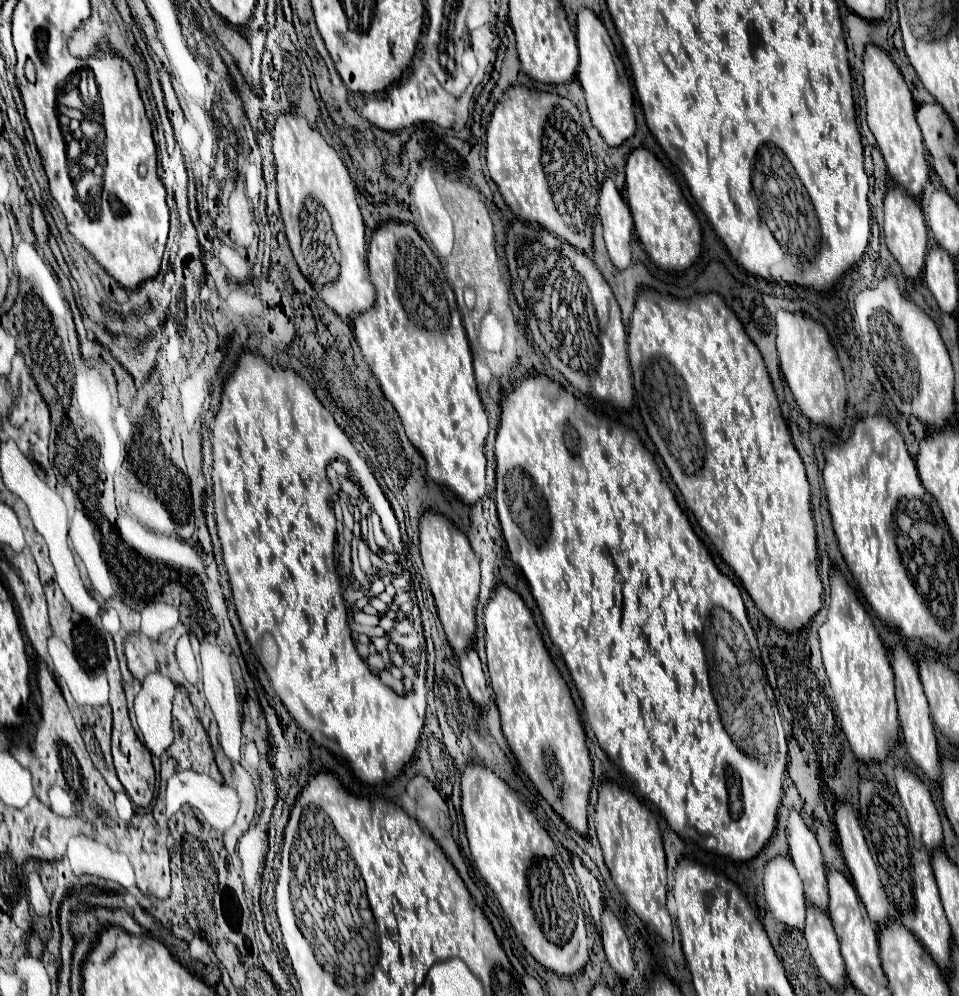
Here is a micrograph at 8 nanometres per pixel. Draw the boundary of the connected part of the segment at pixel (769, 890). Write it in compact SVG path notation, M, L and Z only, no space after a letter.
M776 856L764 866L764 898L778 922L792 928L804 926L806 898L802 880L788 856Z

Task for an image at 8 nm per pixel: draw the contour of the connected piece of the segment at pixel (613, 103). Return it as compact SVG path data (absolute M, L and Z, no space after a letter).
M580 8L578 20L576 20L576 40L580 48L578 80L586 92L586 104L588 104L592 124L600 130L602 138L610 146L620 146L636 132L636 118L632 112L634 98L632 98L632 86L628 76L624 76L622 80L622 76L616 70L612 54L604 44L604 34L606 34L606 28L600 22L600 18L590 8Z

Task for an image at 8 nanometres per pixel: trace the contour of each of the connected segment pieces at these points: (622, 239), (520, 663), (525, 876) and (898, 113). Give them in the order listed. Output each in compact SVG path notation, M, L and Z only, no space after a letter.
M610 178L602 184L602 190L598 194L598 214L604 228L606 248L614 266L628 268L634 224L626 200Z
M502 582L484 608L484 626L488 674L510 750L556 814L560 814L570 828L586 834L592 760L570 688L558 674L532 612L526 608L520 594Z
M474 762L462 772L462 816L472 860L496 894L520 942L548 970L558 976L574 976L588 962L584 912L568 892L548 832L492 768Z
M868 44L864 52L864 96L866 96L866 120L880 146L880 152L886 160L888 174L906 188L912 196L920 196L924 184L930 176L930 166L926 160L922 132L916 122L916 104L912 92L904 82L898 66L892 58L876 44Z

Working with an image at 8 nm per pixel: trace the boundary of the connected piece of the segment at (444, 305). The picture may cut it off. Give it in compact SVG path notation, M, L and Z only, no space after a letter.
M388 220L380 224L370 238L368 272L370 282L376 288L376 302L368 312L360 312L354 318L354 336L362 356L378 378L384 396L396 408L408 440L424 456L428 476L436 484L444 484L456 492L464 504L474 504L486 494L484 440L488 436L488 418L476 390L468 336L440 260L414 224Z

